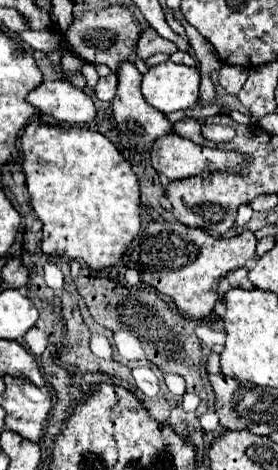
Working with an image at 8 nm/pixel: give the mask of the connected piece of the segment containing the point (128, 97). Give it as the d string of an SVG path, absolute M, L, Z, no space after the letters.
M124 62L118 70L118 92L112 100L112 110L114 110L114 118L116 118L116 124L120 128L120 132L136 146L144 146L144 148L150 148L160 136L166 136L172 132L172 122L166 118L166 114L162 112L156 112L142 96L140 92L140 82L142 82L142 74L136 70L134 64L130 62Z

